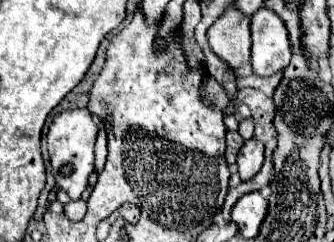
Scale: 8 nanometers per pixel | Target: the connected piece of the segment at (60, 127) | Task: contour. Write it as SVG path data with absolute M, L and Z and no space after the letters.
M88 108L60 112L52 118L52 124L48 128L46 140L48 140L48 154L50 154L54 180L56 180L56 186L62 188L72 200L78 200L82 196L88 176L94 170L96 134L98 134L98 124L94 124Z

